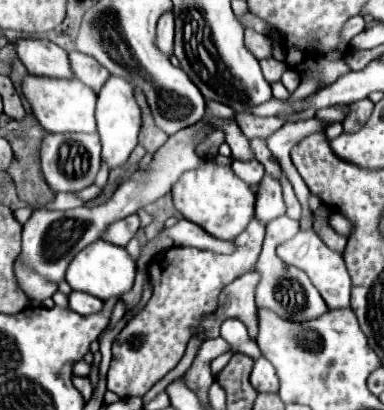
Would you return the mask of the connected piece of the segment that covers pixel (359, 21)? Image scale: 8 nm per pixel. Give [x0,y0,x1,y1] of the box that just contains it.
[342,16,366,40]

